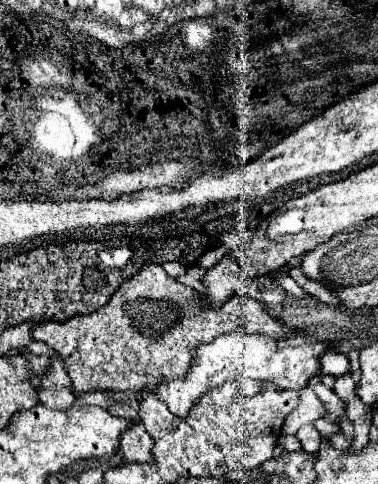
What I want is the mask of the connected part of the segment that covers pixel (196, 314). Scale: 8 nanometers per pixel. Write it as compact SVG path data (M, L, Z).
M146 263L136 275L128 277L104 307L90 315L74 315L62 323L40 323L34 327L32 337L62 355L76 393L104 389L112 393L144 393L166 379L184 379L194 361L192 353L202 343L238 329L272 337L278 347L292 347L292 343L298 347L298 343L310 341L306 331L288 327L282 319L270 315L262 301L232 295L220 307L208 307L194 289L178 283L154 263Z

